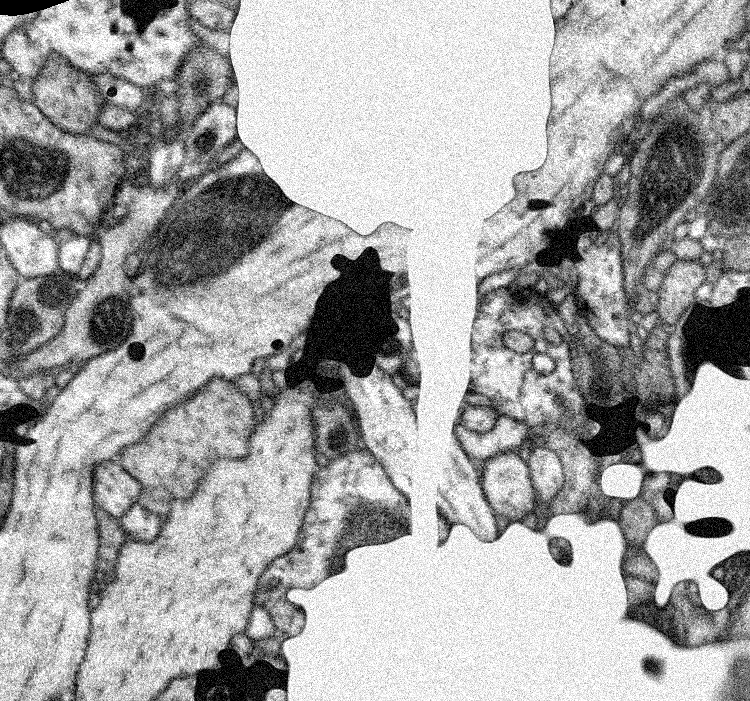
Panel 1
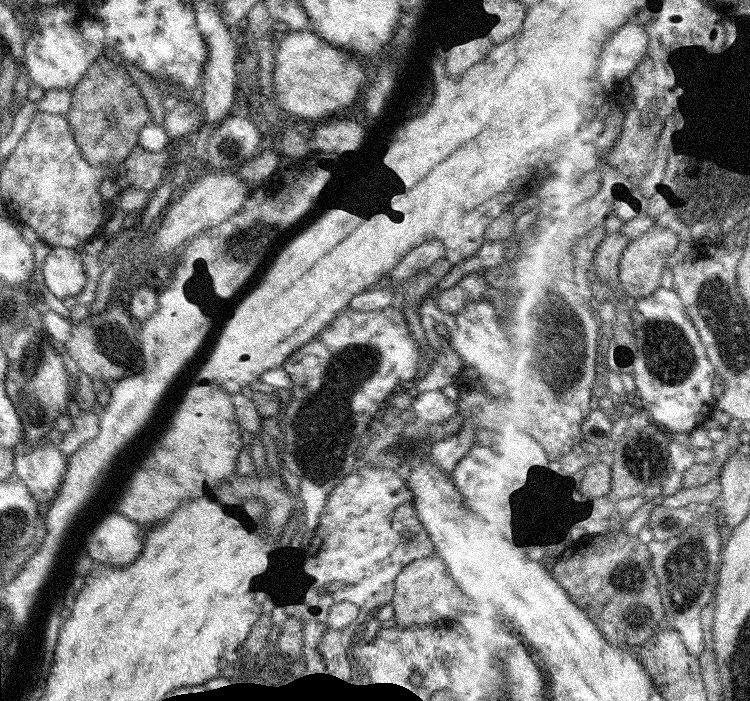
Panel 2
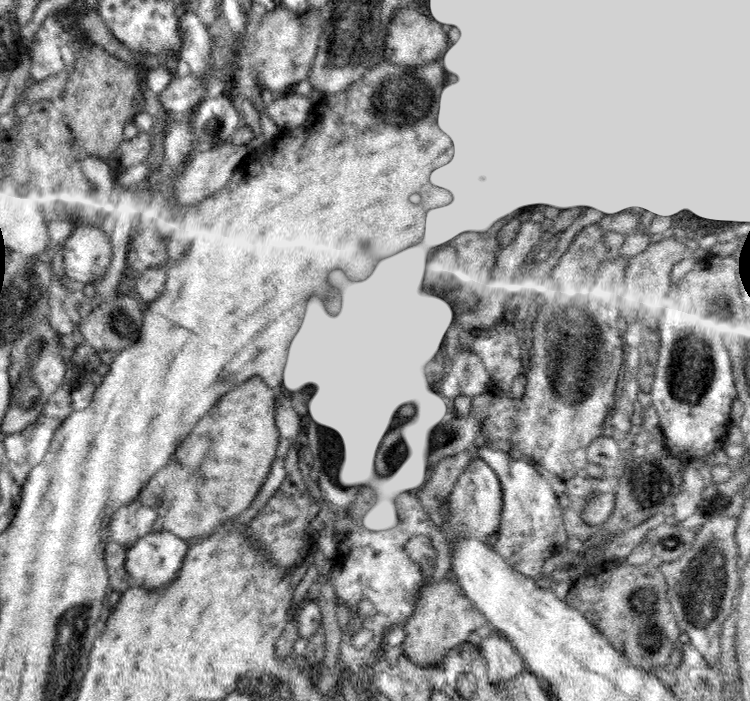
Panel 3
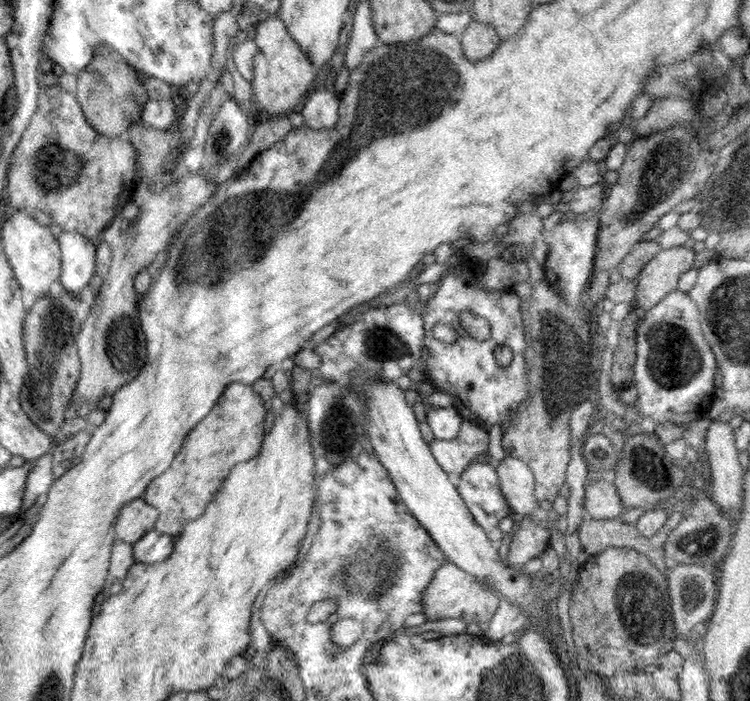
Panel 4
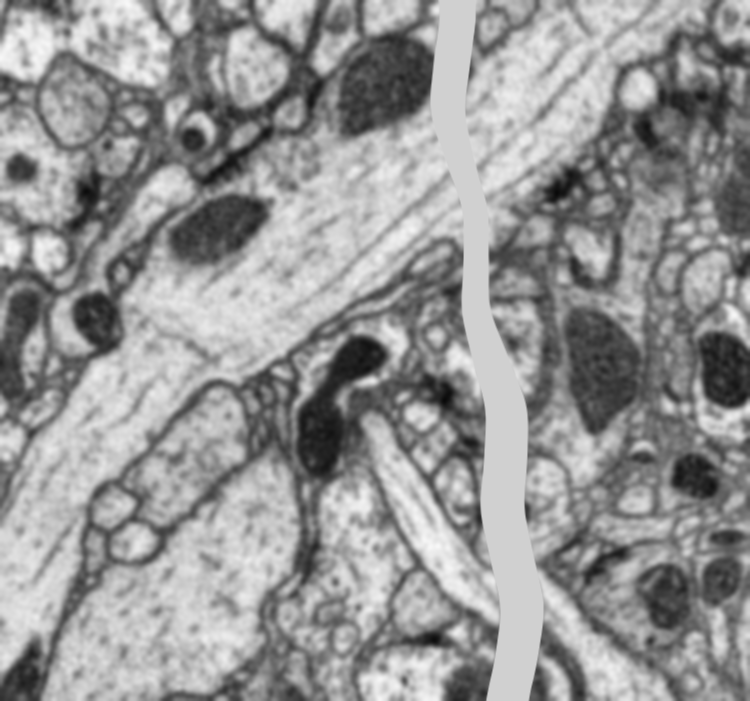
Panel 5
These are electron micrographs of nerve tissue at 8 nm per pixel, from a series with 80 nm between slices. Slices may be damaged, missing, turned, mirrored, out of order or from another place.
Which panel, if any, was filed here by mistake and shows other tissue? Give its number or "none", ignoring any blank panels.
none

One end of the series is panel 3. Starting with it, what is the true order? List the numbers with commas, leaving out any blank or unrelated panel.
3, 2, 5, 4, 1

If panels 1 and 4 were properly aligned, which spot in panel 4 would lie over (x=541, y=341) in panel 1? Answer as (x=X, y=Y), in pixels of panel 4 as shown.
(x=500, y=323)

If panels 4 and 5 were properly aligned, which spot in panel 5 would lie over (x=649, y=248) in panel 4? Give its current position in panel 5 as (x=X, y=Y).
(x=684, y=252)

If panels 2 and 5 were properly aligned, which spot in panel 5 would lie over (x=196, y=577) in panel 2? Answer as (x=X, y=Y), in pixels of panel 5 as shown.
(x=208, y=588)

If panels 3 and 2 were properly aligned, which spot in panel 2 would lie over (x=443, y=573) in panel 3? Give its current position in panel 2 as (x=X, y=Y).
(x=428, y=556)

